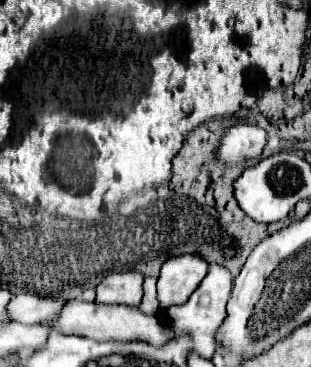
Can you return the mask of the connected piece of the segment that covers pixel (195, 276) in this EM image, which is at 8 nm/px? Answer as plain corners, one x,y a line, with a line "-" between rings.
178,255
162,265
158,277
158,301
162,309
184,305
206,277
208,265
196,255

